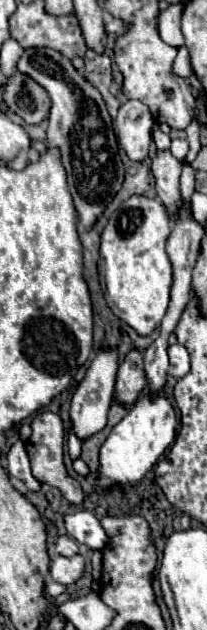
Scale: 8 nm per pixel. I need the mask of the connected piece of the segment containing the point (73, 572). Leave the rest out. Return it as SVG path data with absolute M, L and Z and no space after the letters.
M75 554L71 558L57 556L51 560L51 578L65 586L75 584L83 576L83 570L85 570L85 560L81 554Z

